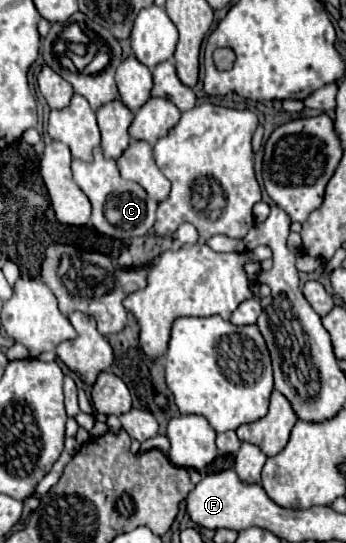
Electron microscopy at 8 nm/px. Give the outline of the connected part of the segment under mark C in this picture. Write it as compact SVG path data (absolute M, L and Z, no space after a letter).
M99 146L97 150L93 150L91 162L83 162L75 158L71 164L71 172L75 184L85 192L85 196L93 204L91 226L95 226L101 234L125 240L125 238L145 236L153 228L157 202L153 202L153 198L149 198L147 192L137 182L121 178L115 160L107 160Z

